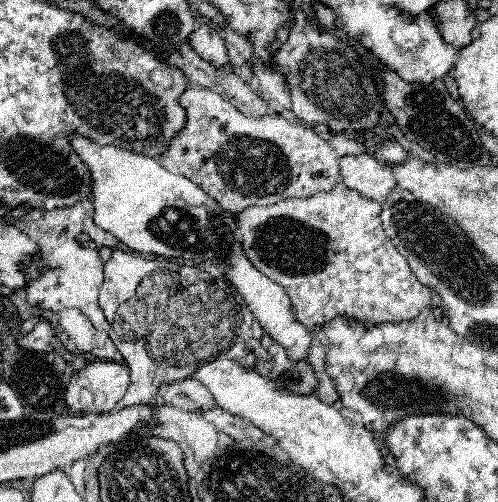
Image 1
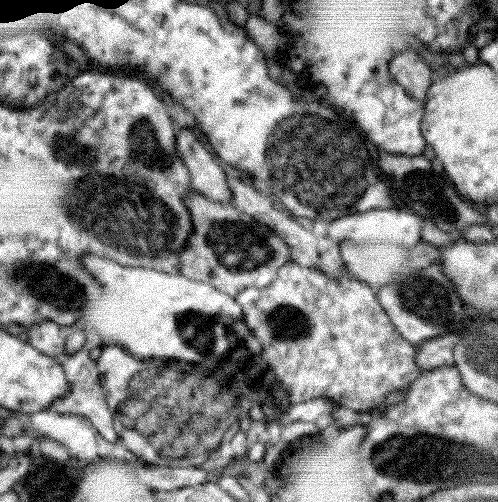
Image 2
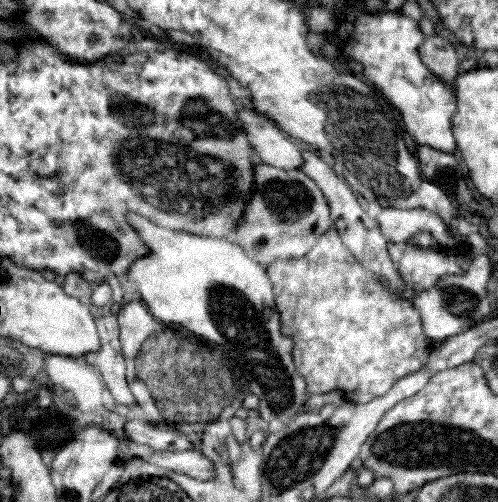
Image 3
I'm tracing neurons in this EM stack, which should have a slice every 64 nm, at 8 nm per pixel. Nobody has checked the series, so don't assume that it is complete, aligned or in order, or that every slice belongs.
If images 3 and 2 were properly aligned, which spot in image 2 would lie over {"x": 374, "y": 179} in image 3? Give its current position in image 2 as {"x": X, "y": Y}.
{"x": 320, "y": 202}

